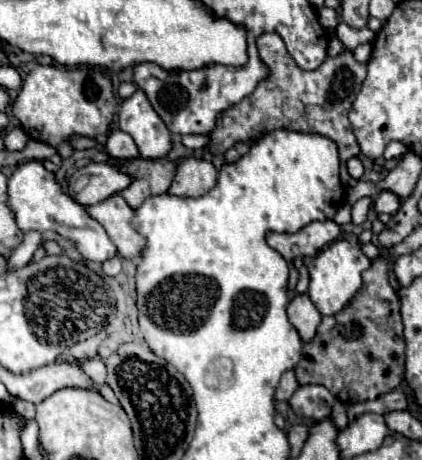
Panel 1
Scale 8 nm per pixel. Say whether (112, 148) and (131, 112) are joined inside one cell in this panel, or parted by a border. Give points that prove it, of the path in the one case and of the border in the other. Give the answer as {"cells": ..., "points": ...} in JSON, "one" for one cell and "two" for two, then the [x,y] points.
{"cells":"two","points":[[119,129],[129,134],[129,136],[133,137],[133,140],[135,140],[135,144],[137,144],[137,148],[139,148],[140,157]]}

